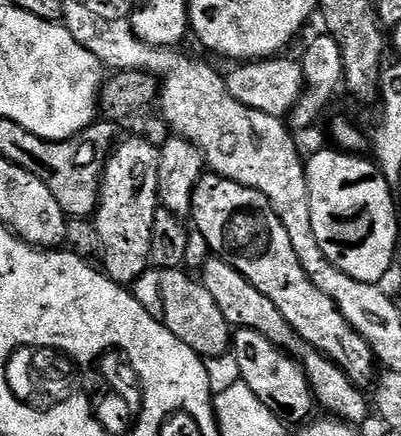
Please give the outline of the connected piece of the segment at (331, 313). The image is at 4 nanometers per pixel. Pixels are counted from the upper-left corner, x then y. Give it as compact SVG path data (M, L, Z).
M206 172L201 175L199 184L195 184L192 218L195 230L197 225L202 240L213 249L210 251L227 260L231 268L243 272L243 276L247 276L247 280L251 280L251 284L255 284L255 288L283 312L283 320L291 324L300 338L343 368L356 386L369 388L374 385L379 370L372 348L347 322L343 312L339 312L335 300L331 300L327 292L321 292L311 276L303 272L303 264L299 264L299 256L295 256L295 248L291 248L291 236L287 236L283 220L275 216L263 192L247 188L221 174Z

